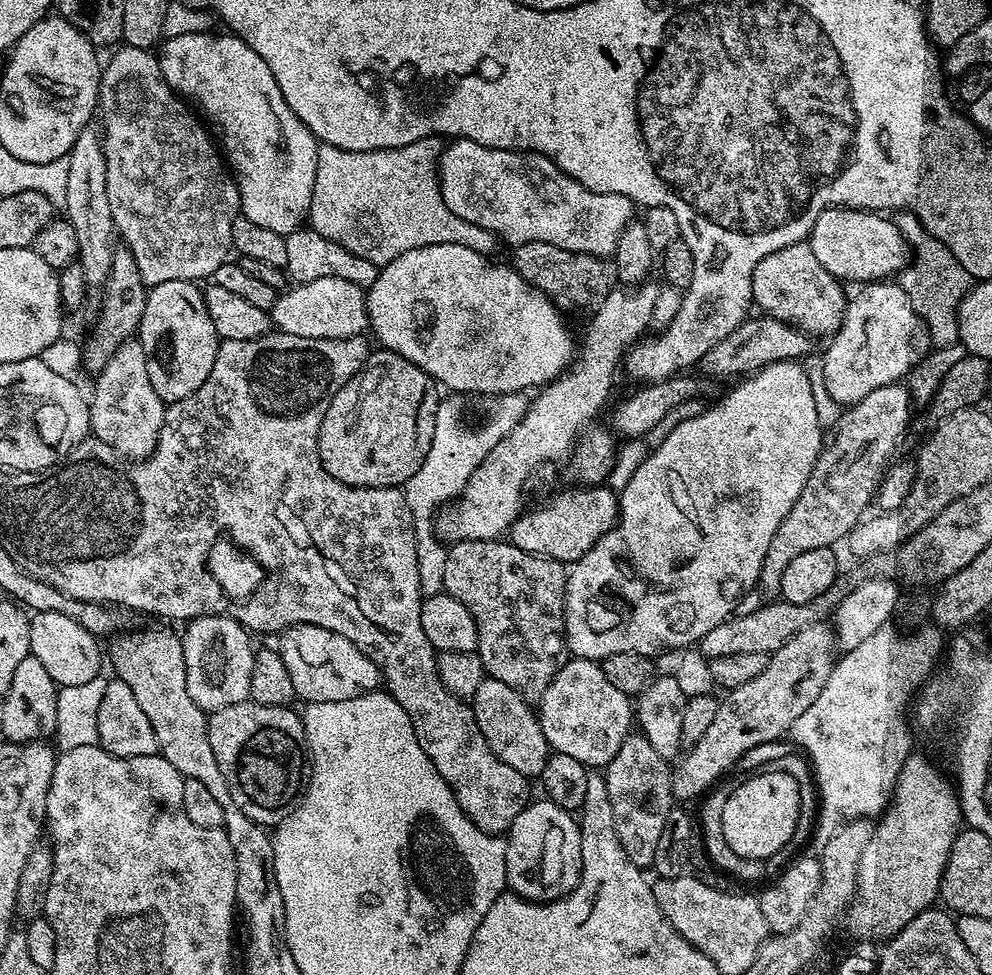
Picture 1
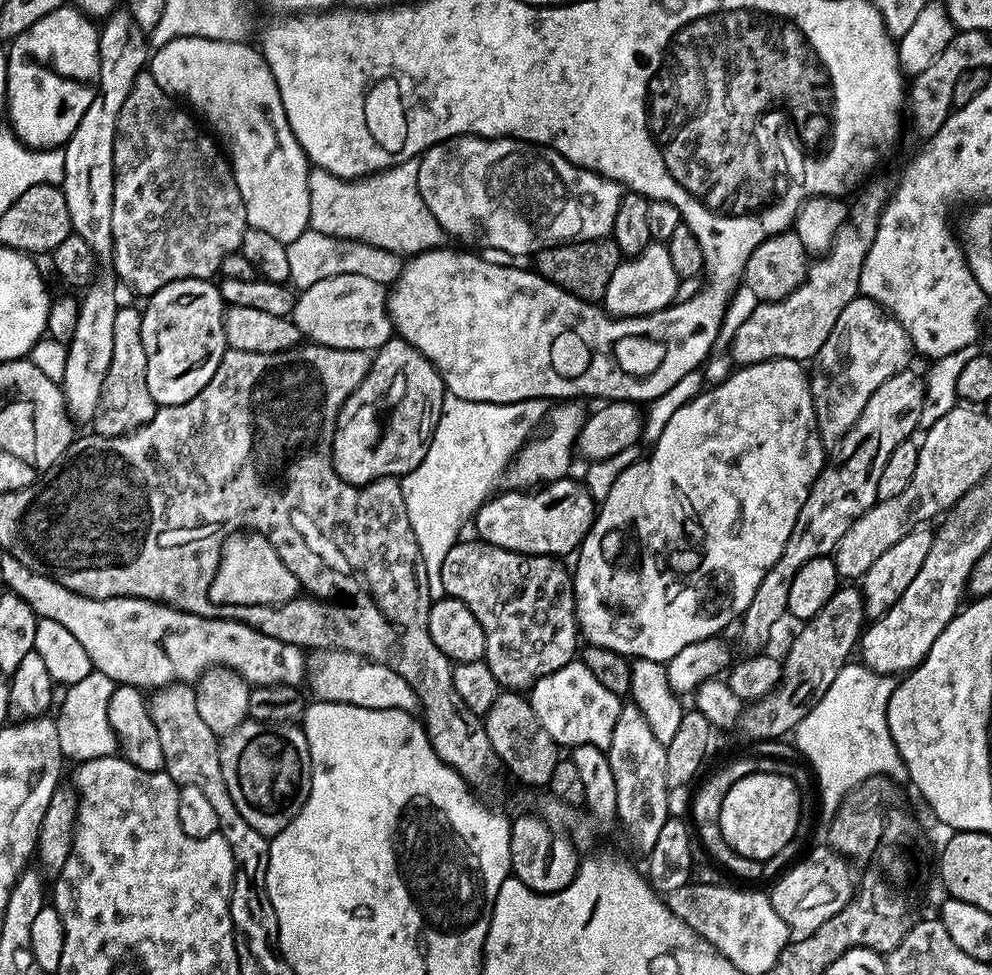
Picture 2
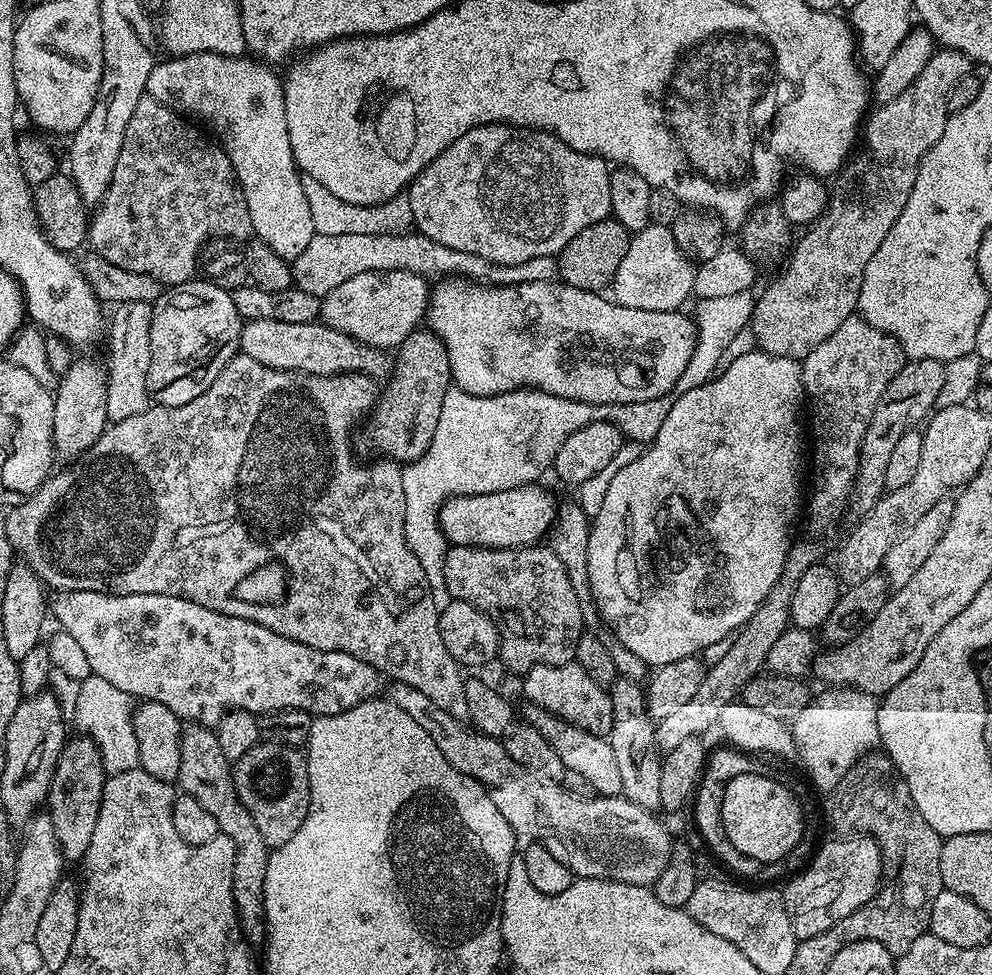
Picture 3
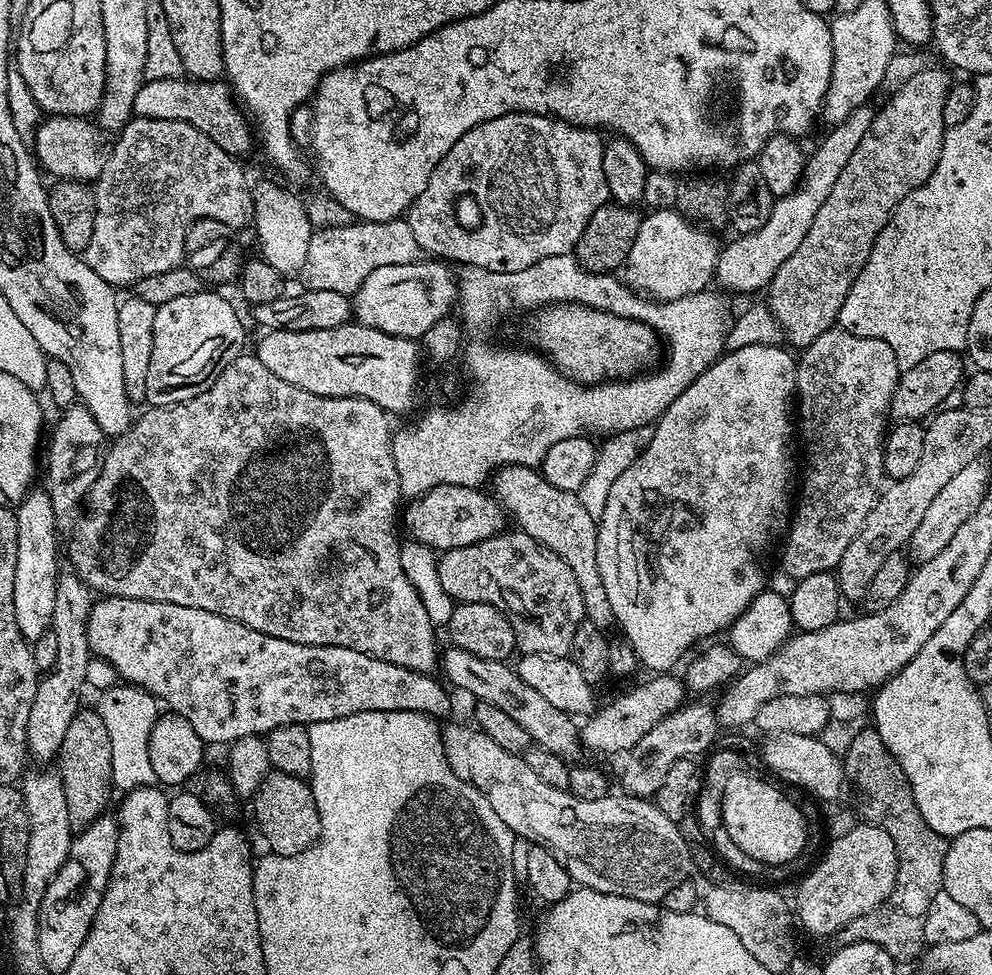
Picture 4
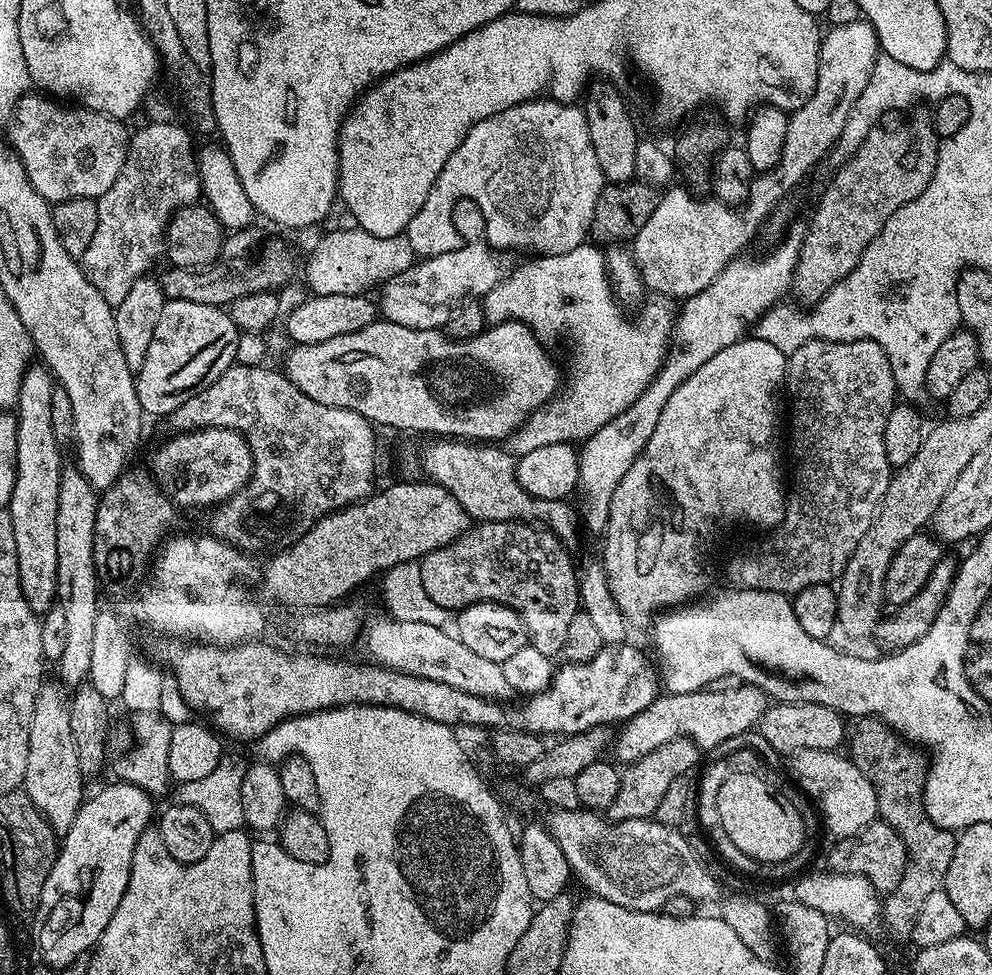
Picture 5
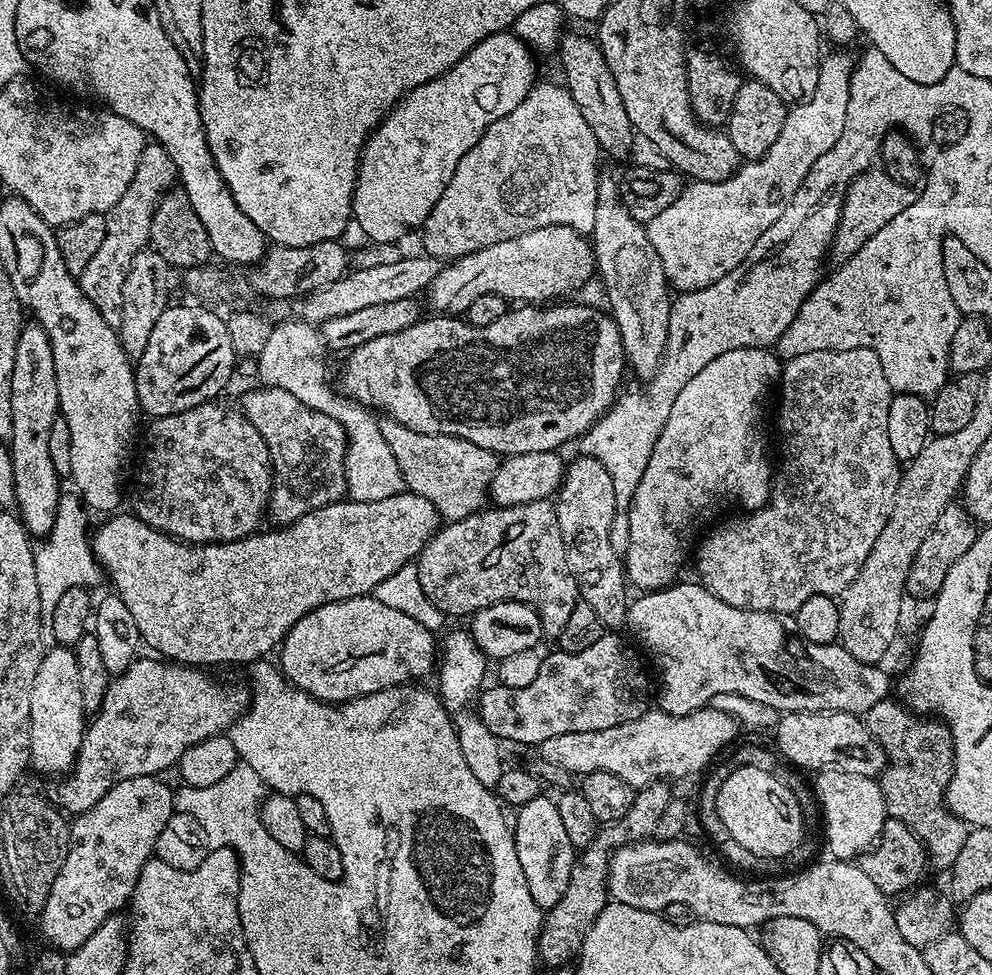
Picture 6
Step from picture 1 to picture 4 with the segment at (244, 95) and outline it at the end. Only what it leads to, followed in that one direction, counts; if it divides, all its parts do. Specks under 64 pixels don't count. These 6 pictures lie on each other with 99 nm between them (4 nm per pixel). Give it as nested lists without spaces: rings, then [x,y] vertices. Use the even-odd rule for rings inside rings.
[[[164,76],[161,80],[145,79],[144,85],[138,90],[138,98],[134,98],[135,115],[142,118],[181,120],[202,130],[206,138],[218,142],[218,146],[222,146],[222,150],[226,150],[231,156],[243,157],[243,152],[251,150],[252,140],[254,144],[254,128],[231,87],[223,79],[183,79],[179,80],[176,76]],[[256,184],[254,188],[256,202],[256,219],[254,229],[260,239],[259,255],[278,274],[285,278],[299,277],[309,253],[311,236],[314,233],[308,217],[308,210],[303,199],[299,200],[292,192],[287,192],[280,184]]]

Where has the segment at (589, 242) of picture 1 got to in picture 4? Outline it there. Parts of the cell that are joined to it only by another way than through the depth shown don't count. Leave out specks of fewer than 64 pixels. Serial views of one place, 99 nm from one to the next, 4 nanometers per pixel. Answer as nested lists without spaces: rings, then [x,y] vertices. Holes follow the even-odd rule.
[[[508,112],[502,118],[490,118],[490,122],[482,122],[474,126],[474,130],[466,130],[450,146],[446,158],[434,166],[434,174],[430,174],[430,182],[426,182],[426,190],[414,198],[414,202],[408,208],[406,219],[410,230],[414,230],[414,238],[418,246],[422,246],[425,254],[432,258],[439,258],[444,262],[451,262],[459,266],[469,264],[478,266],[482,270],[494,270],[495,272],[513,272],[514,270],[526,270],[526,266],[534,266],[534,262],[542,262],[542,258],[554,254],[569,254],[575,249],[578,238],[582,238],[582,230],[586,230],[586,222],[594,218],[594,210],[598,206],[609,203],[608,187],[606,186],[606,174],[602,174],[602,154],[604,153],[605,141],[600,140],[601,133],[590,128],[579,128],[568,124],[564,120],[558,120],[555,116],[540,116],[537,112]],[[463,196],[472,196],[476,208],[480,211],[480,225],[468,224],[460,220],[460,199]]]

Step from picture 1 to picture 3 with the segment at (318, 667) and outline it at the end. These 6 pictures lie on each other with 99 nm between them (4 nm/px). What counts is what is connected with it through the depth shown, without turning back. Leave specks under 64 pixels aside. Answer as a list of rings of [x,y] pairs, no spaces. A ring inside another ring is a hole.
[[[399,682],[393,683],[391,687],[392,703],[402,710],[406,710],[406,714],[410,714],[410,718],[414,718],[414,722],[418,722],[418,726],[422,726],[422,730],[426,730],[426,734],[430,734],[430,738],[434,738],[434,746],[438,746],[438,750],[442,750],[442,758],[446,758],[446,762],[450,762],[450,766],[454,766],[462,774],[474,778],[488,791],[490,802],[494,802],[494,806],[498,806],[502,818],[506,818],[506,822],[510,822],[517,837],[524,839],[525,836],[525,841],[538,843],[546,850],[550,850],[550,854],[554,854],[554,858],[558,858],[558,862],[562,862],[562,866],[566,866],[572,871],[573,877],[585,880],[590,878],[617,880],[627,884],[651,886],[662,874],[662,870],[666,870],[668,860],[674,851],[674,843],[672,844],[671,834],[664,829],[664,824],[656,817],[655,811],[638,806],[623,795],[579,796],[570,794],[570,790],[566,790],[563,783],[553,783],[516,762],[497,737],[486,736],[476,728],[469,726],[463,719],[446,714],[446,710],[442,710],[442,706],[436,705],[431,698],[426,698],[426,694],[422,694],[422,690],[414,690]]]

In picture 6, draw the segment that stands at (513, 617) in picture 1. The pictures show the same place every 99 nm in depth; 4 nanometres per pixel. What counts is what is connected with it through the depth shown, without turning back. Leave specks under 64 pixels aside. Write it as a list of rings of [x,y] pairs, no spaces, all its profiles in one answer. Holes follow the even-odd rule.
[[[535,500],[529,504],[515,504],[513,508],[503,506],[492,506],[492,509],[490,508],[475,512],[473,516],[445,523],[433,536],[432,541],[420,551],[415,566],[418,570],[418,582],[422,582],[422,590],[426,594],[426,598],[430,598],[430,602],[434,602],[434,606],[438,606],[438,610],[442,610],[445,617],[448,618],[452,618],[452,616],[465,616],[465,618],[468,618],[475,614],[479,608],[485,608],[491,604],[506,602],[507,600],[517,600],[519,604],[529,604],[539,614],[545,637],[560,637],[571,612],[574,610],[574,606],[578,603],[578,593],[576,591],[576,579],[568,565],[568,551],[564,545],[562,530],[558,530],[558,514],[556,513],[555,503],[552,500]]]

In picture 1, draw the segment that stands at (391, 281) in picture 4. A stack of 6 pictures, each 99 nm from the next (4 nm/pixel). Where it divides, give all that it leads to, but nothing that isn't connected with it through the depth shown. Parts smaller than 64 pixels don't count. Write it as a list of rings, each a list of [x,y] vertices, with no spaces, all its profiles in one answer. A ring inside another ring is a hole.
[[[324,277],[290,288],[277,295],[270,309],[272,323],[279,331],[298,334],[298,338],[350,338],[364,336],[369,331],[366,292],[354,282]]]

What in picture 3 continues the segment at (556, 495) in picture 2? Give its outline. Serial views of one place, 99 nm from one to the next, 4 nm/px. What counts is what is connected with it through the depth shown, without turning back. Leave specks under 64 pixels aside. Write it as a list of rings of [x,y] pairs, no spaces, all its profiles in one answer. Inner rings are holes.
[[[535,483],[490,494],[451,496],[440,508],[442,534],[452,546],[522,548],[539,545],[551,533],[558,511],[558,500],[540,487]]]

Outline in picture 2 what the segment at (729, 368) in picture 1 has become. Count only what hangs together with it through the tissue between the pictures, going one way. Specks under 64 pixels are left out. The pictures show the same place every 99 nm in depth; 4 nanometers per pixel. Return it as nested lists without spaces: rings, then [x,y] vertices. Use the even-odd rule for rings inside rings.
[[[872,178],[867,181],[855,193],[854,199],[857,200],[857,204],[854,203],[848,209],[848,219],[844,221],[844,225],[838,230],[838,234],[834,238],[834,242],[829,246],[827,252],[823,256],[813,259],[808,266],[808,273],[806,278],[793,290],[786,298],[781,300],[765,300],[756,309],[754,314],[750,314],[750,318],[746,318],[746,322],[742,322],[742,326],[738,326],[738,334],[734,334],[732,343],[730,345],[730,355],[733,365],[743,366],[746,364],[757,364],[758,362],[766,362],[767,360],[798,360],[801,362],[812,362],[819,357],[822,350],[822,342],[826,342],[826,338],[830,338],[830,330],[834,330],[834,322],[838,322],[838,317],[842,315],[842,310],[846,310],[846,306],[850,306],[850,302],[855,296],[860,295],[860,279],[862,278],[862,262],[866,262],[866,254],[870,254],[870,246],[874,246],[874,234],[878,230],[878,222],[880,221],[880,215],[882,210],[888,204],[888,200],[894,195],[893,185],[887,184],[884,180],[876,180]]]

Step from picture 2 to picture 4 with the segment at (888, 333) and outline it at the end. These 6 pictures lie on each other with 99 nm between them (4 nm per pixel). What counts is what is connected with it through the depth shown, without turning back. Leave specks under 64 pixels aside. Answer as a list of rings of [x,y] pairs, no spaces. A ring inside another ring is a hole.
[[[833,326],[826,334],[814,338],[814,342],[799,353],[795,391],[798,397],[798,436],[804,439],[802,460],[808,465],[804,468],[804,485],[801,488],[799,485],[799,499],[795,501],[790,527],[783,541],[784,572],[792,576],[793,581],[835,570],[840,565],[842,554],[846,554],[846,546],[854,542],[858,530],[862,530],[862,522],[866,522],[870,510],[876,505],[876,498],[882,491],[880,480],[885,479],[882,462],[886,435],[884,416],[886,420],[900,373],[894,351],[884,340],[855,336],[839,326]]]

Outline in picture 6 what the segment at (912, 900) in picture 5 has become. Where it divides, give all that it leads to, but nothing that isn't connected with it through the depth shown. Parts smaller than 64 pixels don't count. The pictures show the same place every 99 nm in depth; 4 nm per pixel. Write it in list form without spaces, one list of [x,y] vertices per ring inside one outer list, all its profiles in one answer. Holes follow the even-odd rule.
[[[892,699],[874,702],[862,716],[884,751],[886,763],[878,777],[884,805],[891,819],[903,822],[920,839],[931,867],[951,869],[970,831],[969,825],[950,811],[944,798],[954,770],[952,735],[939,719],[925,718],[899,699]]]

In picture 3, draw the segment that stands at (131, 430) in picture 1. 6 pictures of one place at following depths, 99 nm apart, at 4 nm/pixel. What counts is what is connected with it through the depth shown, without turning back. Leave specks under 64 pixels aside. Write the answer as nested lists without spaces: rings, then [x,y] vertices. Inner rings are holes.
[[[126,302],[115,305],[113,316],[106,328],[108,334],[108,360],[106,371],[106,414],[109,421],[134,418],[149,406],[148,371],[150,370],[150,326],[152,325],[152,304],[146,302]]]

